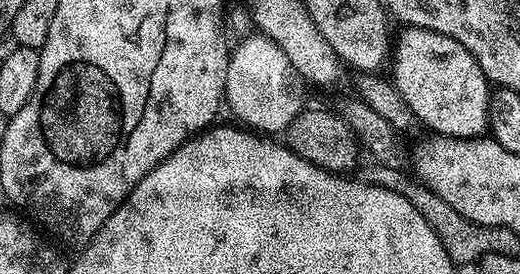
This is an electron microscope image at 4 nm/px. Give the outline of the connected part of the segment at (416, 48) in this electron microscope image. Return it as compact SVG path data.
M407 26L399 31L392 46L392 81L415 119L430 129L427 131L443 138L483 137L490 121L492 86L472 52L464 44L456 44L456 40L428 28Z

